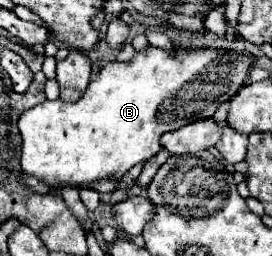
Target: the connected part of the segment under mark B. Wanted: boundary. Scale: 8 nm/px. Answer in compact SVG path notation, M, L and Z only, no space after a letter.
M147 45L145 51L137 51L135 57L127 63L111 61L89 83L85 95L77 103L65 103L61 99L43 101L41 105L27 109L19 117L19 131L23 137L23 173L35 175L37 179L49 183L55 193L61 191L65 185L87 187L91 181L103 177L123 177L125 171L129 171L133 165L147 161L161 149L159 137L163 133L175 131L199 119L213 117L217 107L235 97L237 91L245 85L253 63L255 55L249 51L233 53L213 47L175 47L175 55L171 55L169 51L153 45Z

